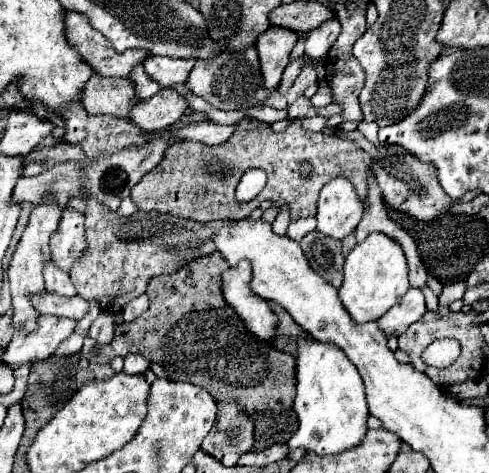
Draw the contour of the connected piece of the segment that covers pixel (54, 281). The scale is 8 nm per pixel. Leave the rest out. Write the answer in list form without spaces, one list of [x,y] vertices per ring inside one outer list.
[[[48,261],[48,265],[44,267],[44,281],[46,281],[46,289],[72,297],[76,295],[76,287],[72,285],[68,273],[64,273],[62,269],[56,269],[56,265],[52,265],[52,261]]]

